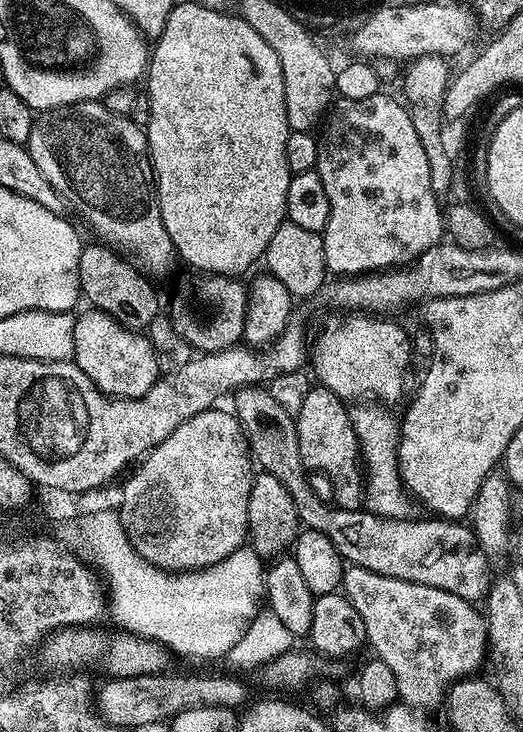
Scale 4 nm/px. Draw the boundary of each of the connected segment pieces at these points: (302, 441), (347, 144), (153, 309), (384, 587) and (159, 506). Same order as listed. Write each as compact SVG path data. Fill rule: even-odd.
M314 386L306 394L306 403L294 417L298 450L305 468L326 474L334 486L335 503L343 511L359 512L366 504L366 472L362 467L360 439L352 425L349 405L328 388Z
M384 95L357 100L337 99L327 117L324 133L318 136L320 145L314 171L322 178L322 186L326 186L326 198L330 198L330 218L322 233L326 266L329 273L336 275L337 272L340 278L408 266L426 250L441 243L446 228L441 201L430 186L430 162L426 162L426 150L422 150L422 142L418 142L408 109L397 97L396 101L394 97Z
M85 243L80 250L78 262L78 274L80 275L80 291L85 301L89 300L91 307L97 312L105 312L113 316L122 326L131 328L132 331L143 333L154 322L154 318L161 315L160 296L156 288L136 268L131 268L116 252L107 252L98 244Z
M351 566L344 569L342 592L354 606L354 610L358 610L358 618L362 618L367 647L372 647L378 659L386 662L390 670L394 670L396 695L405 704L428 706L424 704L435 698L436 691L438 696L446 682L473 675L479 669L476 667L484 660L486 620L477 609L477 613L472 609L475 607L469 601L434 586L422 586L418 582L406 582L374 574L374 570Z
M213 406L207 408L202 414L194 414L194 418L182 422L182 426L178 426L178 430L174 430L174 434L170 434L170 438L166 438L161 444L151 448L147 456L143 457L127 473L127 476L129 475L128 481L125 482L124 489L120 492L118 511L122 530L126 534L126 538L130 538L130 546L134 546L134 550L142 559L154 567L162 569L163 572L197 572L200 568L209 568L222 562L222 558L234 554L234 550L245 547L248 535L248 503L250 502L253 472L254 461L248 451L248 442L244 438L244 431L239 420L231 411L223 412L220 406Z

